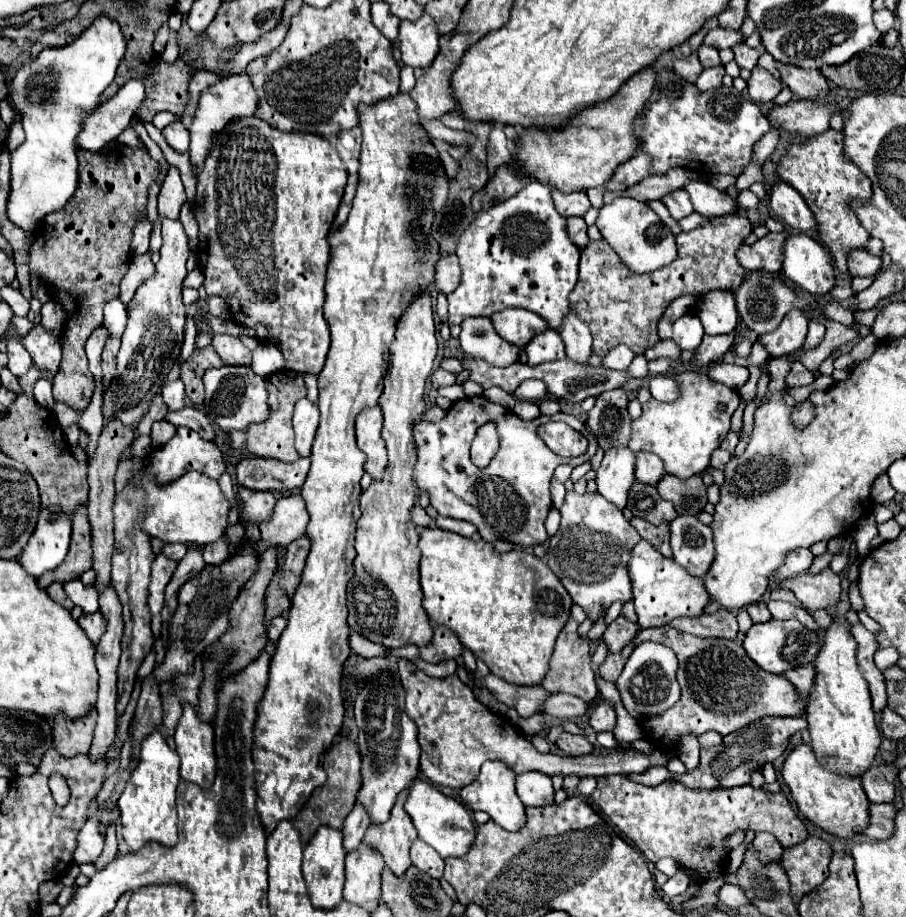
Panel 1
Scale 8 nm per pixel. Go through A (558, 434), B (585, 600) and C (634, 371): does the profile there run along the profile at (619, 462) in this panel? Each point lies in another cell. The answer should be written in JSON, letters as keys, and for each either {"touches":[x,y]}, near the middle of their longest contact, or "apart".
{"A":"apart","B":{"touches":[609,501]},"C":"apart"}

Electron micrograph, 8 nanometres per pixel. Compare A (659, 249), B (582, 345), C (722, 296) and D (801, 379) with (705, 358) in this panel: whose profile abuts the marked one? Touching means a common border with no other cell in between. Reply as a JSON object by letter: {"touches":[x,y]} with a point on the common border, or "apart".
{"A":"apart","B":"apart","C":{"touches":[720,333]},"D":"apart"}

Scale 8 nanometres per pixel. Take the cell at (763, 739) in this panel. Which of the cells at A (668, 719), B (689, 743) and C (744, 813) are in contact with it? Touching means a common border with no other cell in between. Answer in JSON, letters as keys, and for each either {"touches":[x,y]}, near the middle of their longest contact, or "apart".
{"A":{"touches":[761,718]},"B":{"touches":[699,760]},"C":{"touches":[684,784]}}

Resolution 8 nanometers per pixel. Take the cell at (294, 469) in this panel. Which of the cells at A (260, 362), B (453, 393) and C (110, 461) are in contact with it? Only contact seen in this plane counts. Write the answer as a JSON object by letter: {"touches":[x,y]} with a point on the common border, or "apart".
{"A":"apart","B":"apart","C":"apart"}

